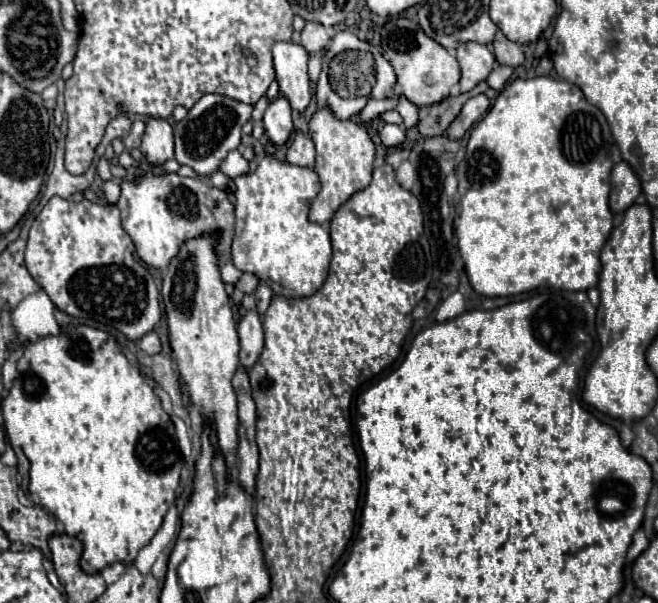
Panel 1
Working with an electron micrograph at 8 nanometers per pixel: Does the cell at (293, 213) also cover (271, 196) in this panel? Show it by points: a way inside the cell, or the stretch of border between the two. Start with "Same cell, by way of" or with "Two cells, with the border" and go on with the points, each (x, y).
Same cell, by way of (295, 203)

